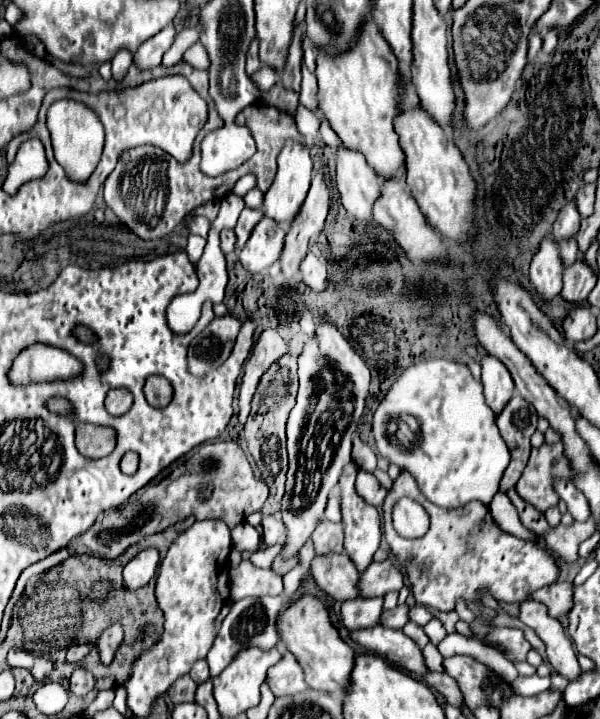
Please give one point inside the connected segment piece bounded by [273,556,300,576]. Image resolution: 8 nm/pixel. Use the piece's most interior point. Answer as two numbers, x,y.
279,566

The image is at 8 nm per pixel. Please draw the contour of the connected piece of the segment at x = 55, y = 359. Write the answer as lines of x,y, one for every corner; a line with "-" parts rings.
33,344
15,358
11,368
11,380
15,384
29,384
39,380
67,378
79,370
79,360
75,360
69,352
45,344

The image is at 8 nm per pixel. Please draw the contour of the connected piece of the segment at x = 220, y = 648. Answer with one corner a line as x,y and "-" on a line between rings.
261,596
261,598
243,598
231,604
229,614
225,616
219,636
215,638
215,644
211,646
211,652
207,652
207,664
211,668
211,676
217,676
231,660
233,656
245,646
257,646
263,650
271,650
279,642
279,634
275,630
275,620
281,610
281,596

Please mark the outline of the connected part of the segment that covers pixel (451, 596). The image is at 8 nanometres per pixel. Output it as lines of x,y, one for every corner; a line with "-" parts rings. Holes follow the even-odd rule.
405,470
395,480
393,492
385,498
383,532
397,560
407,566
407,574
413,584
413,596
417,598
417,602
441,612
453,610
457,598
477,602
477,590
483,586
491,590
495,600
525,602
531,596
531,592
555,584
555,580
559,578
557,560
547,550
535,546
533,542
519,540
499,530
487,506
483,506
481,502
469,502
467,506
453,510
439,508
419,492
413,476
-
403,496
419,502
431,518
431,528
423,538
417,540
401,538
391,526
391,510
395,502
-
407,558
413,560
407,562

